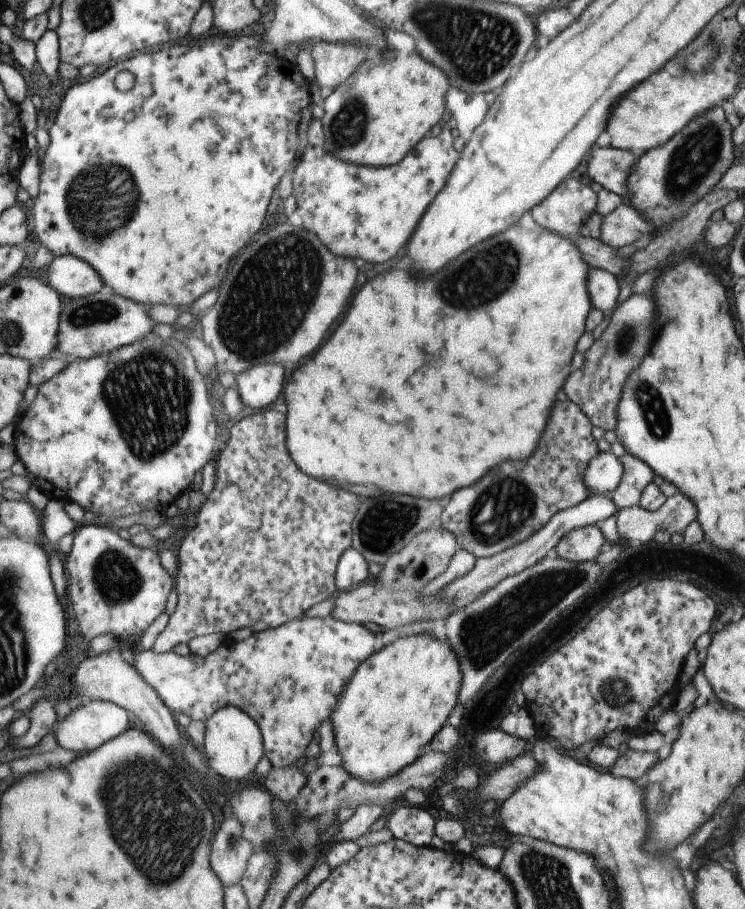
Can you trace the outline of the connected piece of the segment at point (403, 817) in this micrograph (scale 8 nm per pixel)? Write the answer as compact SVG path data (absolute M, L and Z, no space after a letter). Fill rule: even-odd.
M397 806L384 816L383 826L392 834L393 839L408 842L416 847L427 847L434 835L437 815L433 811Z

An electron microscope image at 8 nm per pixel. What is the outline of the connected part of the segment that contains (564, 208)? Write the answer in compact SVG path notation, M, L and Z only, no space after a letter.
M568 176L530 212L535 224L542 229L569 237L578 233L595 205L595 194L587 182Z

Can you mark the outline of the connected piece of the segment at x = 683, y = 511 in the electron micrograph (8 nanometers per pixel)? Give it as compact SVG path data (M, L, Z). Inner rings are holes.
M676 490L657 511L646 511L638 504L617 510L614 524L620 538L640 545L652 540L657 530L682 534L692 520L695 520L695 506Z

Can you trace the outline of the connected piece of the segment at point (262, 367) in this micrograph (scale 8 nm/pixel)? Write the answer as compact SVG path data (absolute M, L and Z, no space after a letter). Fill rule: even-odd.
M271 363L254 364L235 376L234 381L236 382L237 394L245 406L245 411L251 408L259 410L264 406L269 406L279 396L281 388L283 388L283 368Z

